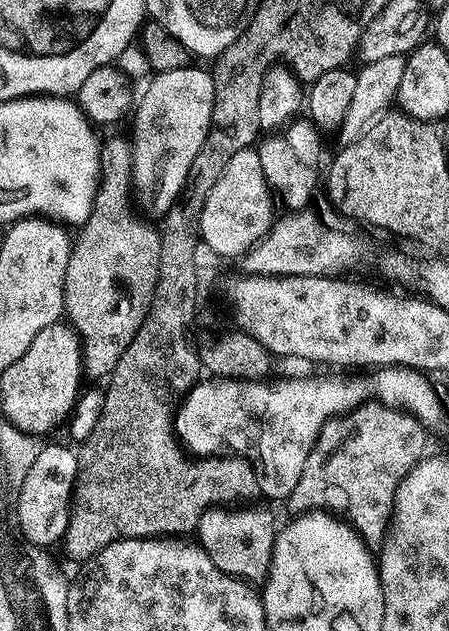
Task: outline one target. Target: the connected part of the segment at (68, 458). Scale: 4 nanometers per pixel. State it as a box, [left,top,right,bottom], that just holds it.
[18,443,78,548]

